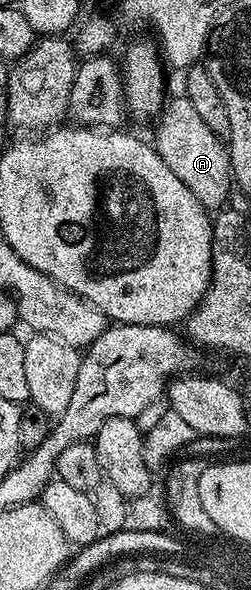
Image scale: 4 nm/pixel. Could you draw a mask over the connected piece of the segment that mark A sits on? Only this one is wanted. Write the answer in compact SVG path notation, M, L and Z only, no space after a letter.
M179 94L172 100L170 97L163 105L163 111L159 113L157 123L159 125L155 128L153 147L165 162L165 166L169 166L169 170L173 170L173 174L177 174L177 178L181 178L181 182L185 182L185 186L189 186L189 190L193 190L193 198L197 198L197 202L201 202L204 208L215 210L226 205L223 203L226 202L231 188L233 189L231 159L227 153L227 146L220 137L213 134L213 130L209 130L209 126L205 126L205 122L201 122L197 110L193 110L193 102L189 102L186 94Z

